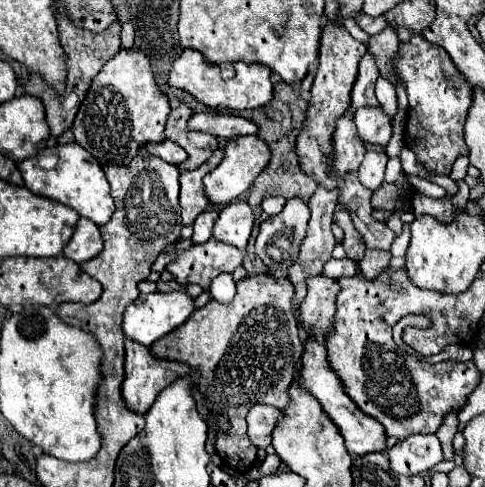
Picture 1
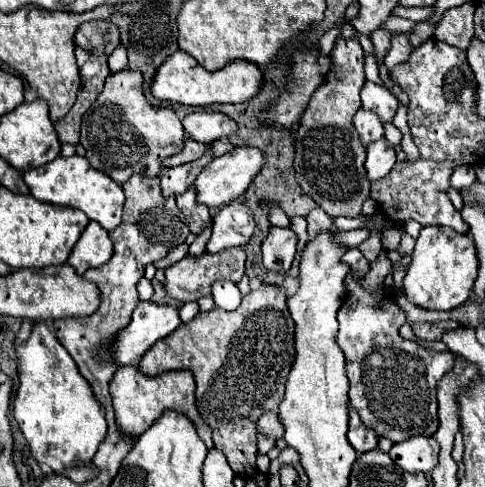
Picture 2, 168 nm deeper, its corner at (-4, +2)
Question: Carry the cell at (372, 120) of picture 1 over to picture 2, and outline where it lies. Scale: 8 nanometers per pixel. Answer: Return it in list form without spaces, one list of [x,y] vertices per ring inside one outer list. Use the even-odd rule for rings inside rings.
[[[366,81],[366,85],[362,87],[362,107],[370,109],[374,113],[378,113],[378,117],[386,123],[392,121],[396,109],[398,109],[398,101],[396,97],[382,85],[376,85],[372,81]]]

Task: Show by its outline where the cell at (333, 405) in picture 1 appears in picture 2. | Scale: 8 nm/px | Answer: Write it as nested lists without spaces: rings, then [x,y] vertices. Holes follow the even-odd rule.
[[[350,409],[350,425],[348,425],[348,433],[346,433],[350,445],[358,451],[358,453],[366,453],[376,449],[378,445],[378,435],[376,431],[372,431],[370,427],[366,427],[362,423],[362,419],[356,415],[354,409]]]

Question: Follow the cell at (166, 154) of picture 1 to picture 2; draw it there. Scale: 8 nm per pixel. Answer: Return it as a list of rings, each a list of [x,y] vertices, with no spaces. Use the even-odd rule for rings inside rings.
[[[186,137],[182,153],[178,153],[178,155],[174,155],[174,157],[168,157],[162,165],[164,165],[166,169],[170,169],[170,167],[176,167],[176,165],[184,165],[184,163],[196,161],[196,159],[200,159],[200,155],[202,155],[204,151],[206,151],[206,145],[204,145],[204,143],[196,143],[194,139]]]

